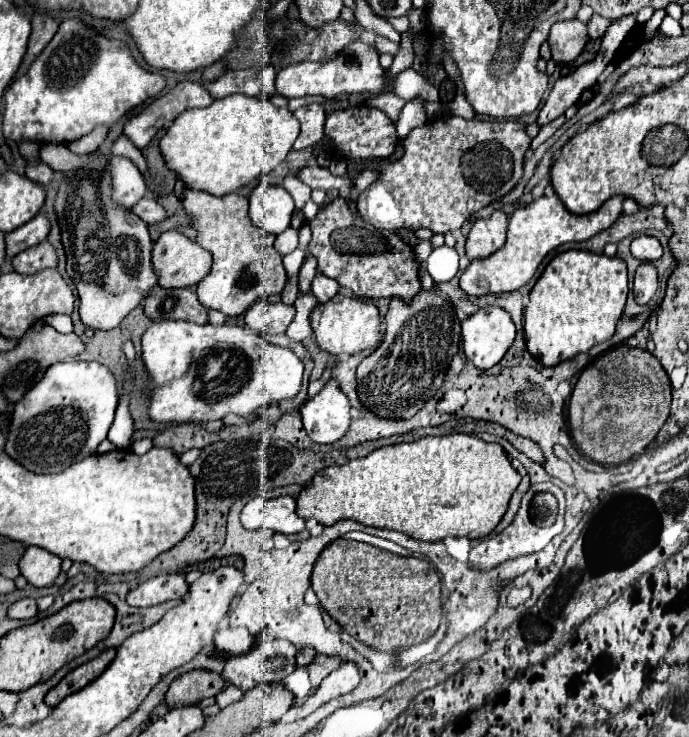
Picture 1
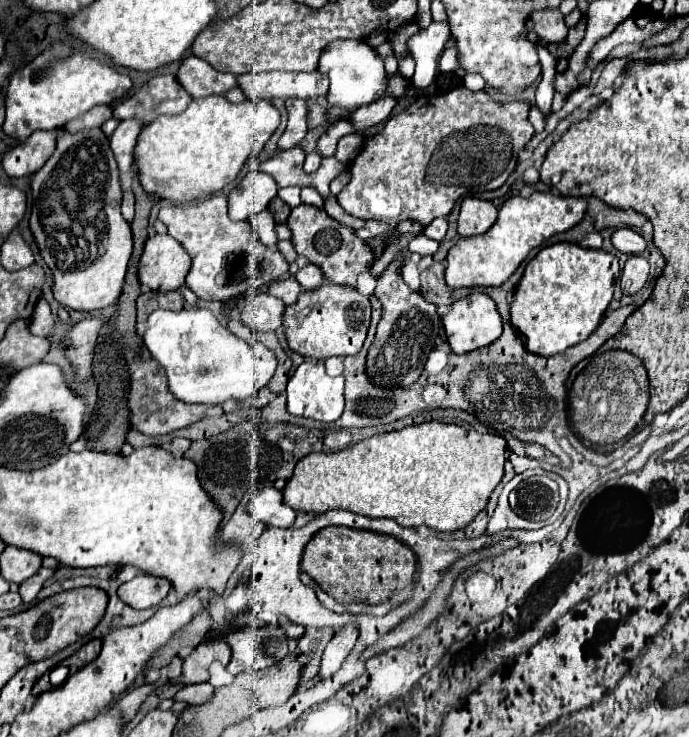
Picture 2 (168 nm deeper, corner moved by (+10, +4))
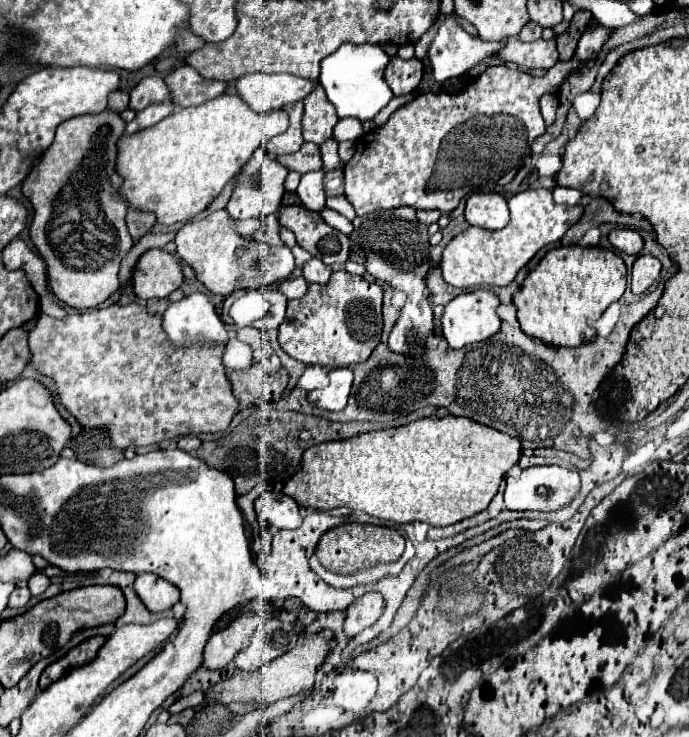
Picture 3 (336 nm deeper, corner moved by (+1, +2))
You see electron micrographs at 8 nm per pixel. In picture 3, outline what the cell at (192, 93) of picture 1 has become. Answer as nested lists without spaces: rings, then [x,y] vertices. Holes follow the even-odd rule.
[[[149,76],[149,78],[143,78],[133,90],[131,90],[131,100],[129,100],[129,108],[139,112],[143,108],[147,108],[149,104],[155,104],[155,102],[163,102],[163,100],[169,100],[169,88],[167,84],[163,82],[163,78],[155,78],[155,76]]]

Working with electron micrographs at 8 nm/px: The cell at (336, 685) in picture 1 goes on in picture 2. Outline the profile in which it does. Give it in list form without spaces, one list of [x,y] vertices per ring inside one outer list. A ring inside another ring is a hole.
[[[346,626],[344,630],[334,634],[334,638],[330,640],[330,644],[326,646],[326,650],[322,654],[318,680],[326,680],[340,670],[340,666],[344,664],[344,660],[352,652],[352,648],[356,644],[356,638],[358,638],[358,630],[354,626]]]

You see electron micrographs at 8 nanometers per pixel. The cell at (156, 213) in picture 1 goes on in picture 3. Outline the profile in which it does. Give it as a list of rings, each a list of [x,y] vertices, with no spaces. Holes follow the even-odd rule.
[[[137,210],[127,212],[127,228],[129,228],[133,242],[143,238],[147,232],[151,232],[153,224],[155,224],[155,214],[145,214],[145,212],[137,212]]]

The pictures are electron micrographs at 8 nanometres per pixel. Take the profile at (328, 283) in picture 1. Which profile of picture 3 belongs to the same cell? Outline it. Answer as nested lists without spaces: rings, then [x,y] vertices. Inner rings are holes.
[[[311,258],[309,262],[303,264],[303,278],[305,278],[309,284],[311,284],[311,282],[315,282],[315,284],[327,284],[331,272],[333,272],[333,270],[331,270],[323,260],[319,260],[319,258]]]

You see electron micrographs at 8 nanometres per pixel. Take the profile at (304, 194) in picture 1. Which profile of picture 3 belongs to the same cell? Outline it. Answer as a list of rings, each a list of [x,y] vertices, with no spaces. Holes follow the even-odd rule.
[[[303,142],[303,146],[293,152],[293,154],[283,154],[277,158],[283,166],[287,166],[289,170],[295,172],[315,172],[315,170],[323,170],[323,160],[321,160],[321,152],[317,144],[311,142]]]

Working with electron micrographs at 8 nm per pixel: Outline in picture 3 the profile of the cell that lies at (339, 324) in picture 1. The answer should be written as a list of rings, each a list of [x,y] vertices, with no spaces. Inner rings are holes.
[[[335,270],[327,284],[309,284],[305,296],[287,302],[287,316],[279,326],[279,346],[307,366],[345,368],[365,362],[383,332],[381,300],[379,284]]]

